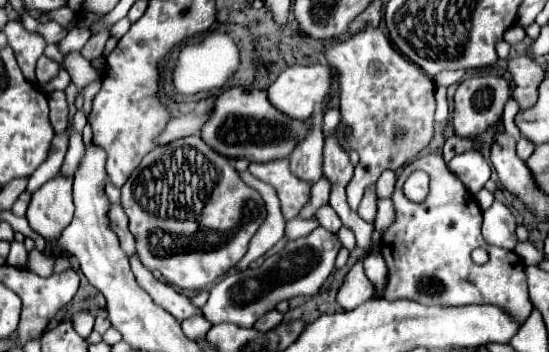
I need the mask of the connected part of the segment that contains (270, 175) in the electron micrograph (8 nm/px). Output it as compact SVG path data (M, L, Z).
M279 159L271 163L249 163L249 173L275 187L285 219L297 217L303 205L309 201L311 185L299 181L291 173L287 159Z

